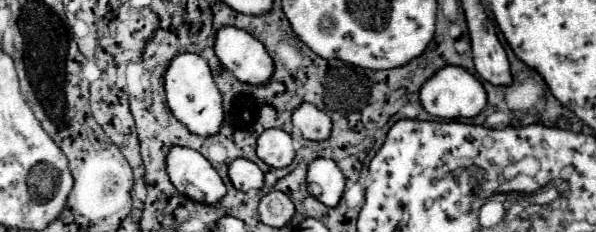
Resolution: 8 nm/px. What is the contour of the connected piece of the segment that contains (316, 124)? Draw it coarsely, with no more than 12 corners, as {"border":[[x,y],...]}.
{"border":[[310,103],[294,111],[292,123],[302,137],[324,141],[332,119]]}

